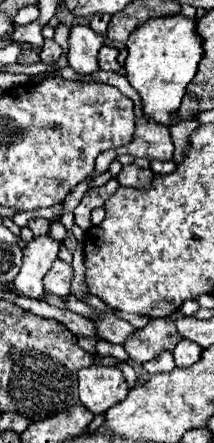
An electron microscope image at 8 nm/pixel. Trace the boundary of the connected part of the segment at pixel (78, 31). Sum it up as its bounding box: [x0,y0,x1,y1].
[68,26,104,76]

